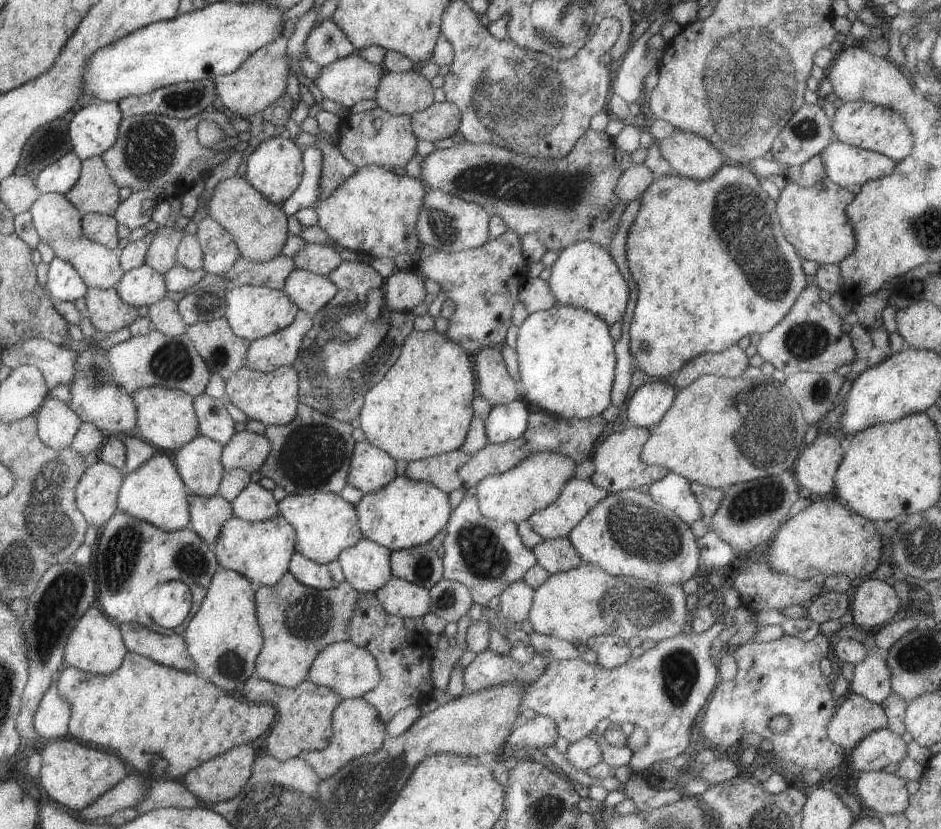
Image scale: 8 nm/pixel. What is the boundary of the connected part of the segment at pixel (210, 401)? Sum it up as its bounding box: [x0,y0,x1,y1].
[192,393,235,446]

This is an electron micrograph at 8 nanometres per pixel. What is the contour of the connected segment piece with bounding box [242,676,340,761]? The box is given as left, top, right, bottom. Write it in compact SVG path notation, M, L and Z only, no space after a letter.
M251 676L244 682L242 696L249 703L274 706L277 716L265 738L267 754L273 758L284 761L297 757L304 751L320 751L329 744L332 735L332 712L340 701L334 690L313 684L309 679L293 688L287 688Z

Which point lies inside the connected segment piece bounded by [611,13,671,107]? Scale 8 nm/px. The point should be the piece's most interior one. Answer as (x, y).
(629, 81)

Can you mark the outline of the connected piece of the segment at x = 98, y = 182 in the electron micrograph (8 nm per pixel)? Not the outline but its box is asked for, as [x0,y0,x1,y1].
[64,156,120,216]

